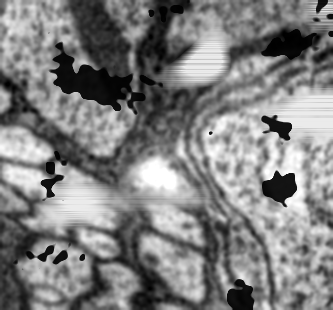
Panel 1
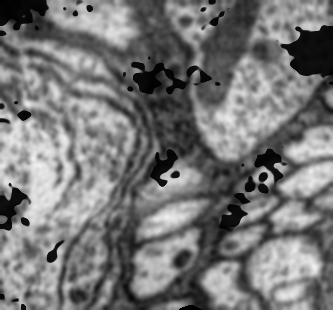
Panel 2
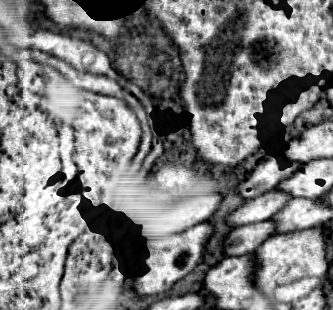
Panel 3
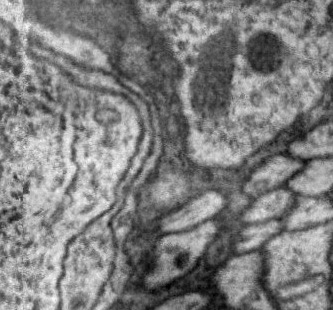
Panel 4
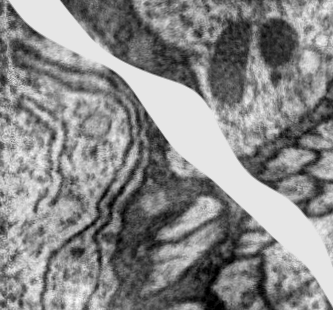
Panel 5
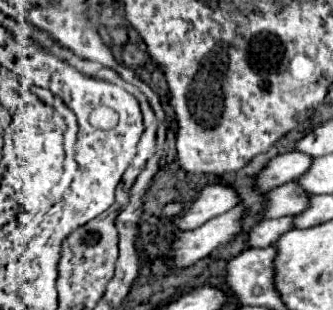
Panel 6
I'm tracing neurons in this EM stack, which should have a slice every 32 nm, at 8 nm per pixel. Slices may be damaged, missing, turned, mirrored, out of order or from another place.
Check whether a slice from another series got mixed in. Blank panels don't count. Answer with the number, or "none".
none

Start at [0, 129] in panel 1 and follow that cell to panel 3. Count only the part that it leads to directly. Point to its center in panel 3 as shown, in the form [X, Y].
[327, 139]

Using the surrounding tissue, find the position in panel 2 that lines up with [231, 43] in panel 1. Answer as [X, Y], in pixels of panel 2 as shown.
[101, 43]

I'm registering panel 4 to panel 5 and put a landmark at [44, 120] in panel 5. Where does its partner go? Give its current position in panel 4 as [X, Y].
[56, 110]

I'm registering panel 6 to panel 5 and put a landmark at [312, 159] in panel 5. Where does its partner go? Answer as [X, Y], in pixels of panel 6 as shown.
[302, 168]

